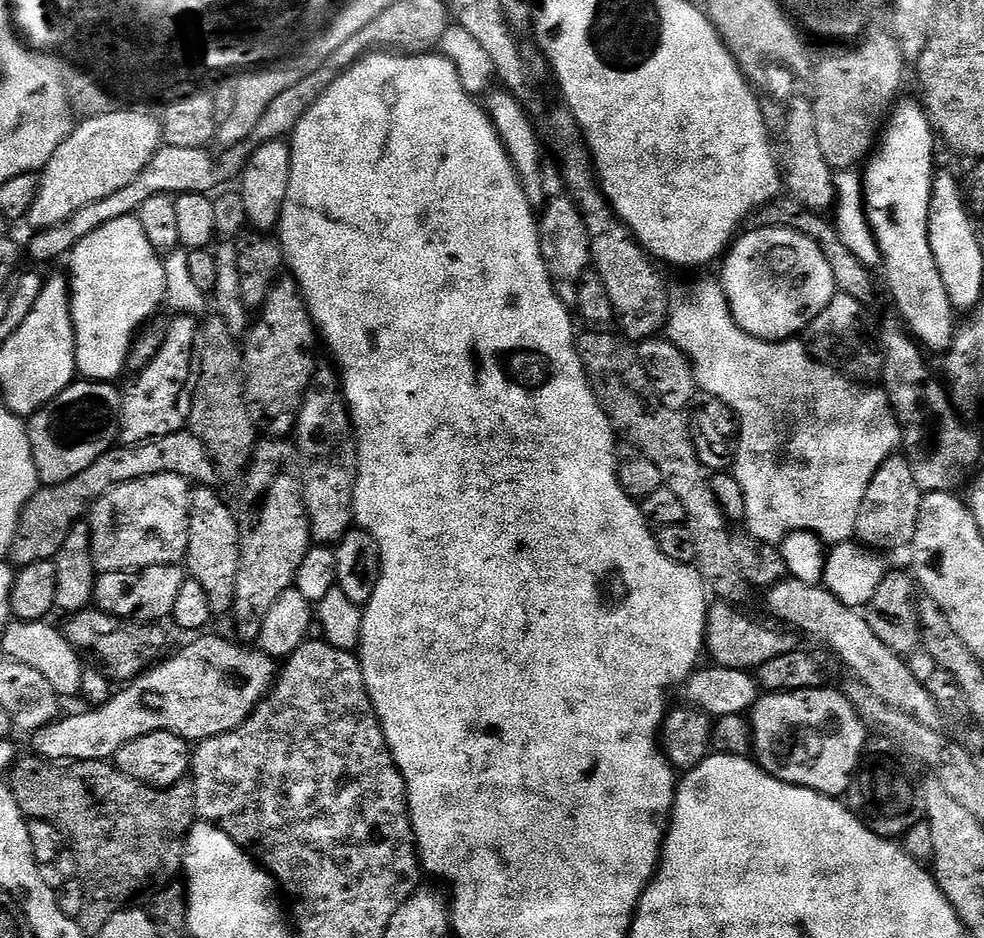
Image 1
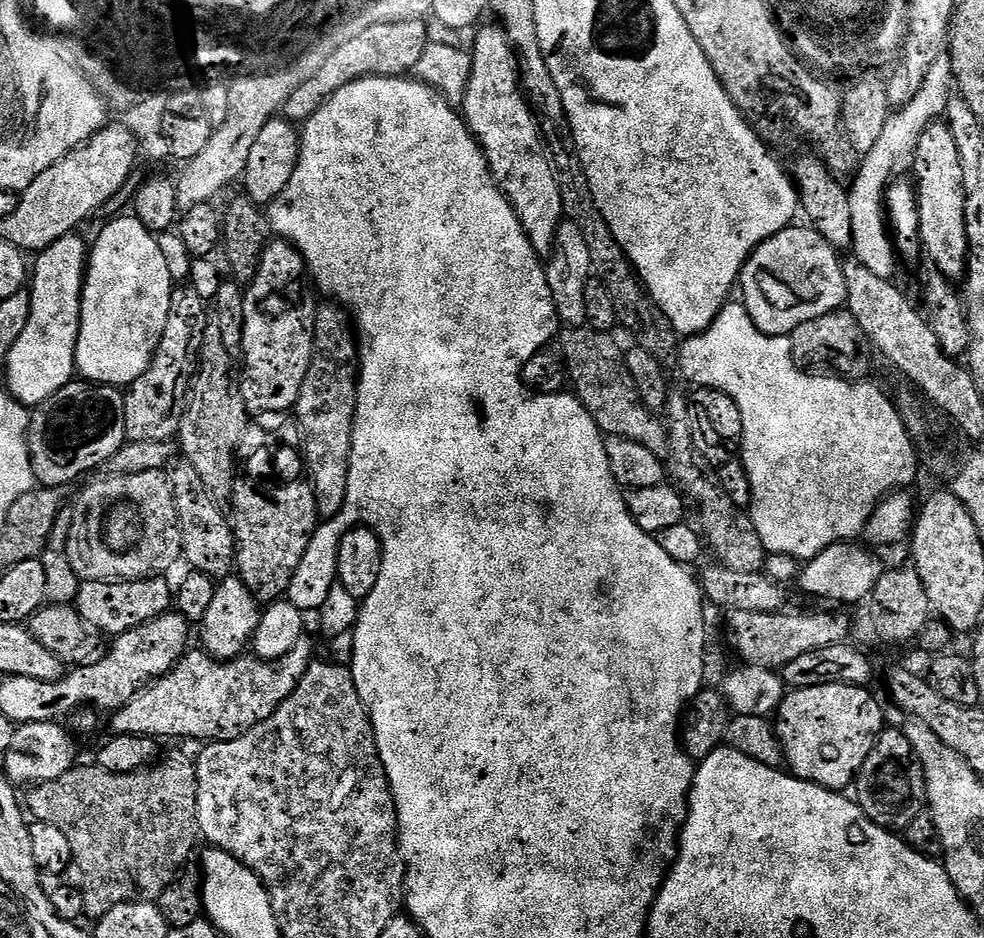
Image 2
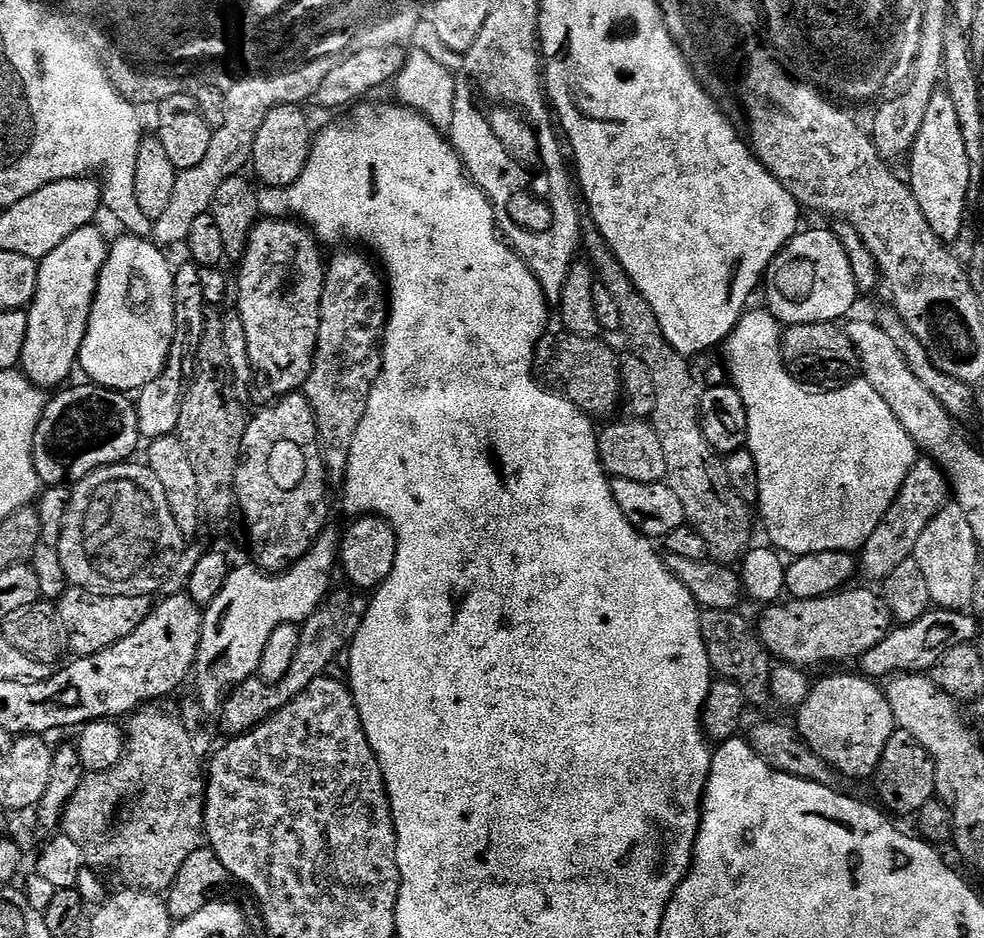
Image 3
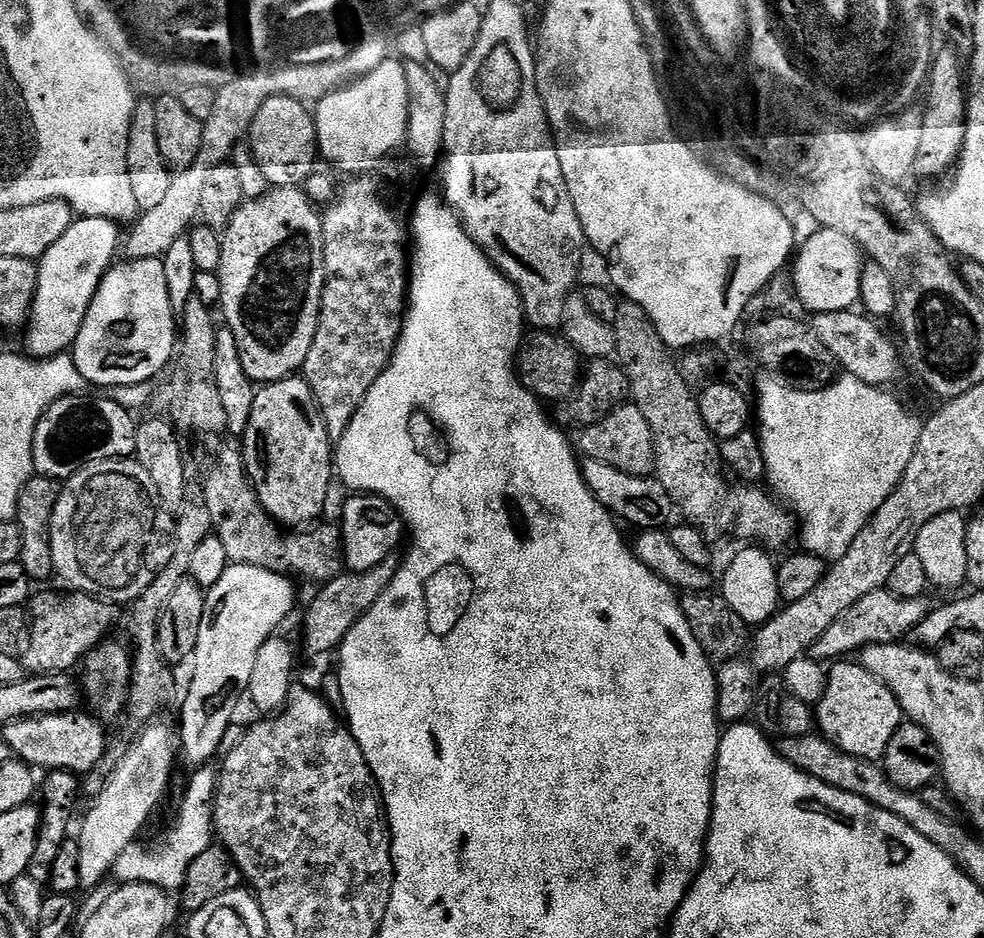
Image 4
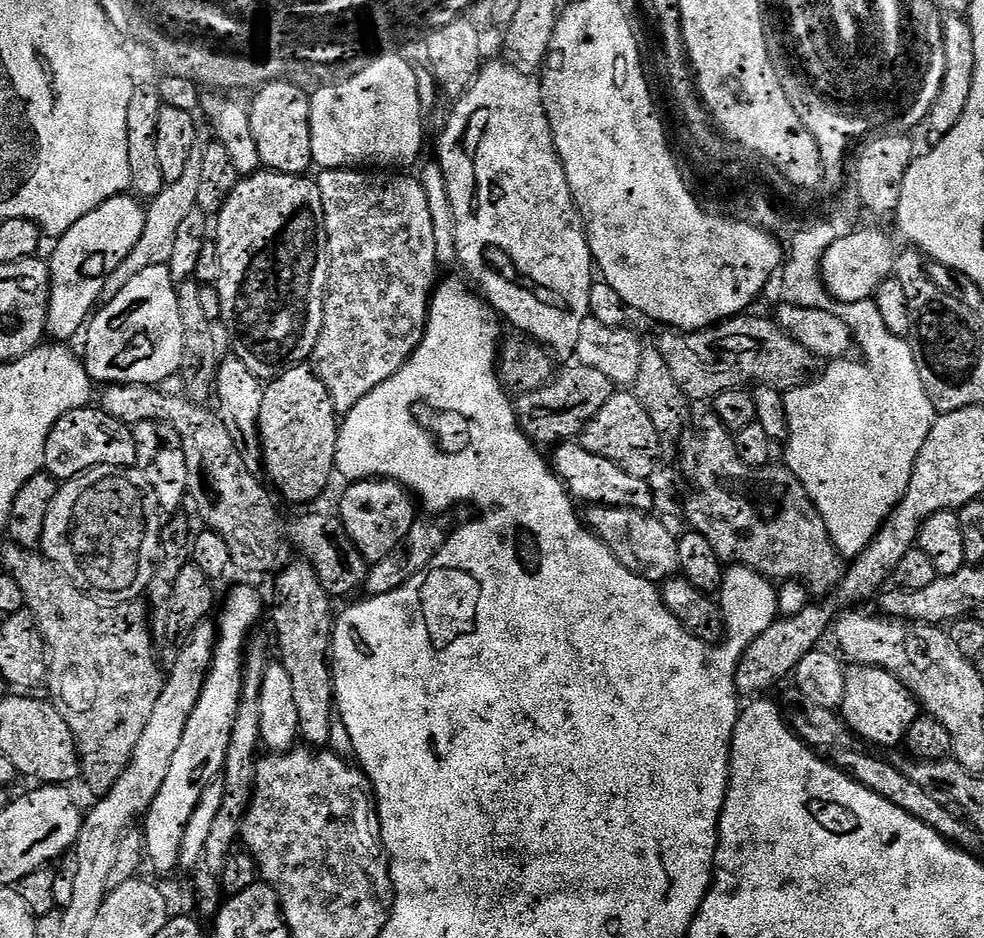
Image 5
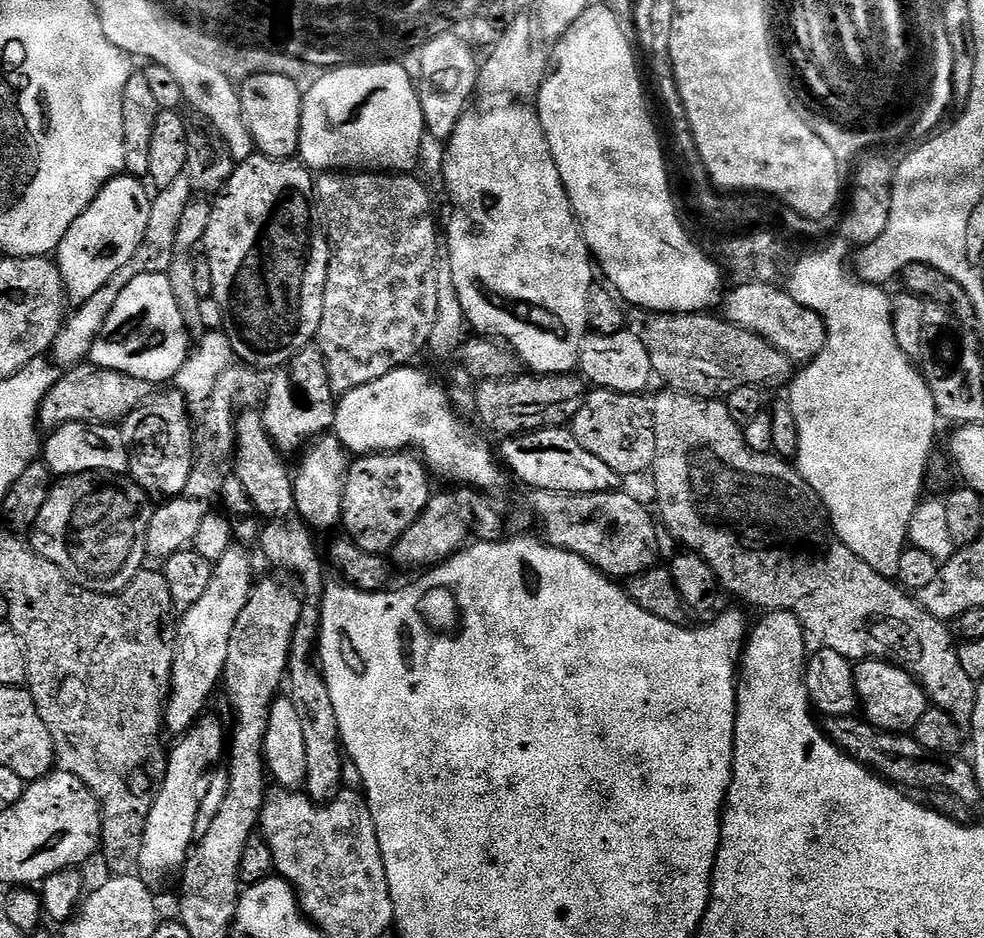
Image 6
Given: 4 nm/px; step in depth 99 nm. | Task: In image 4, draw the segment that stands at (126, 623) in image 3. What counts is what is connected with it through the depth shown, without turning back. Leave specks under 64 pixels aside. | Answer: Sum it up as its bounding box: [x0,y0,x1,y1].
[22,591,121,676]

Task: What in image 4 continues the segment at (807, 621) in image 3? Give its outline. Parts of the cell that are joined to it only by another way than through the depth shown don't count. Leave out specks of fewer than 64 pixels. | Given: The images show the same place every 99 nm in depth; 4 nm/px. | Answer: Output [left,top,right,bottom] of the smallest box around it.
[810,587,930,662]

